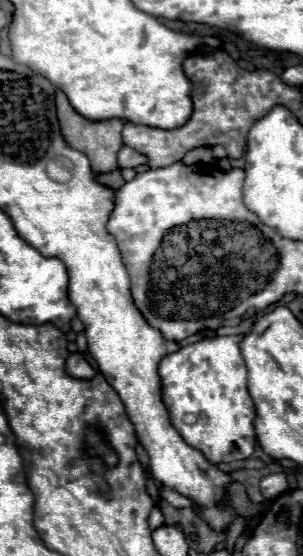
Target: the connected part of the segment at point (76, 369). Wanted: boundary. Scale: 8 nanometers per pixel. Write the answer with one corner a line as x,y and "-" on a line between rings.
72,353
66,361
66,373
74,379
92,379
96,375
96,369
82,353

